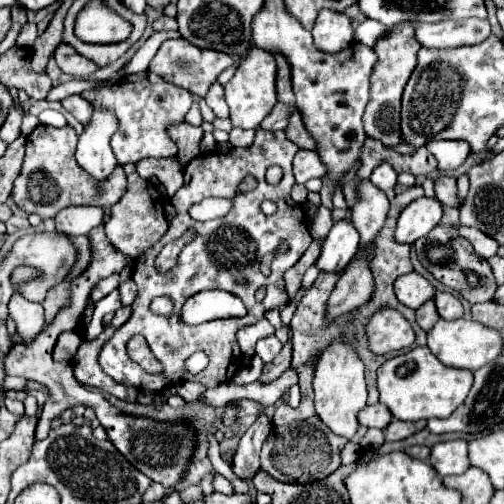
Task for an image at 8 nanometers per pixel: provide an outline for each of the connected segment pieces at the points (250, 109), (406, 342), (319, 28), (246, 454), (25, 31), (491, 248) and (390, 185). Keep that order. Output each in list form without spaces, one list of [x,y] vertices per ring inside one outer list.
[[[252,48],[250,54],[246,56],[246,60],[236,68],[232,80],[224,86],[226,90],[226,102],[230,106],[230,120],[232,126],[238,128],[252,128],[258,130],[260,122],[270,114],[270,110],[274,108],[274,104],[278,102],[276,98],[276,62],[274,56],[266,50],[260,48]]]
[[[380,308],[370,316],[366,324],[366,338],[370,352],[388,354],[410,348],[416,340],[416,334],[398,310]]]
[[[322,10],[318,14],[316,24],[312,28],[312,36],[314,46],[328,54],[336,54],[338,50],[354,42],[354,30],[350,26],[350,18],[332,10]]]
[[[258,416],[258,420],[246,430],[232,462],[232,470],[236,476],[252,478],[260,470],[260,448],[270,428],[272,428],[272,422],[268,420],[268,416]]]
[[[26,24],[24,28],[22,28],[22,32],[20,32],[20,36],[18,36],[18,46],[26,46],[26,48],[30,48],[32,44],[34,44],[34,40],[38,38],[38,28],[36,28],[36,24]]]
[[[458,224],[458,232],[462,234],[462,238],[466,238],[474,246],[476,252],[480,252],[482,258],[490,258],[490,256],[496,254],[498,244],[494,240],[490,240],[488,236],[484,236],[480,230],[476,230],[476,228],[464,228],[464,226]]]
[[[380,162],[378,168],[372,172],[370,180],[386,192],[386,196],[389,200],[394,198],[394,186],[397,185],[398,174],[393,168],[386,162]]]

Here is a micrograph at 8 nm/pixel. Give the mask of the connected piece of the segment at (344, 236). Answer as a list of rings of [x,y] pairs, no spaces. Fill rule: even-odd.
[[[338,220],[334,222],[332,230],[326,236],[326,242],[322,246],[322,254],[318,258],[318,268],[324,272],[342,270],[348,266],[348,262],[354,258],[360,244],[360,234],[354,228],[352,220]]]

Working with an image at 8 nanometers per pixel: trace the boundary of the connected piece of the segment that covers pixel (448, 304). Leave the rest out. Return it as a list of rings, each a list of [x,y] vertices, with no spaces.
[[[436,292],[434,302],[436,302],[440,318],[444,318],[444,320],[462,318],[462,304],[460,304],[460,300],[456,296],[452,296],[448,292]]]

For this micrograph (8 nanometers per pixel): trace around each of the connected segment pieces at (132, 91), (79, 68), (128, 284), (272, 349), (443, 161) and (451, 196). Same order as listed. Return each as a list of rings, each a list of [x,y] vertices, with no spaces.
[[[152,72],[130,74],[112,86],[87,90],[81,96],[92,106],[108,109],[116,114],[118,130],[112,136],[112,152],[120,164],[140,162],[142,158],[176,156],[178,148],[170,140],[166,128],[168,128],[168,124],[184,122],[184,116],[194,102],[192,94],[188,90],[168,84]]]
[[[62,42],[56,52],[54,52],[54,58],[58,62],[58,66],[62,68],[62,72],[66,74],[72,74],[72,76],[78,76],[78,78],[88,78],[92,72],[98,70],[98,66],[94,62],[90,62],[88,58],[84,58],[82,54],[78,54],[74,50],[74,46]]]
[[[128,278],[126,282],[122,282],[118,290],[120,290],[120,296],[122,296],[122,304],[124,304],[124,306],[128,306],[128,304],[134,302],[136,286],[134,286],[134,280],[132,280],[132,278]]]
[[[276,336],[262,338],[262,340],[258,340],[258,344],[256,344],[256,354],[262,358],[264,364],[272,362],[272,360],[278,356],[280,350],[282,350],[282,342],[280,342]]]
[[[434,140],[434,142],[428,142],[426,148],[436,158],[438,168],[444,172],[456,170],[458,166],[462,166],[470,154],[470,144],[462,140]]]
[[[440,174],[438,178],[434,178],[436,182],[436,198],[444,204],[444,206],[454,206],[454,208],[460,208],[460,202],[456,198],[456,180],[452,176],[446,176],[446,174]]]

